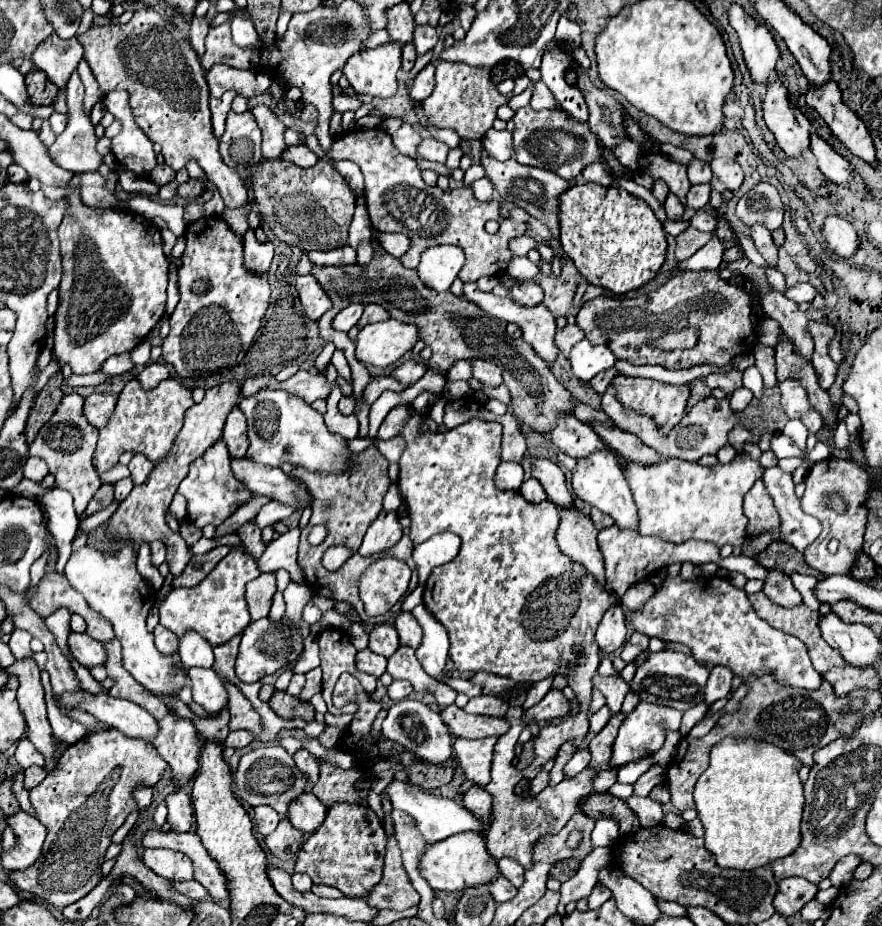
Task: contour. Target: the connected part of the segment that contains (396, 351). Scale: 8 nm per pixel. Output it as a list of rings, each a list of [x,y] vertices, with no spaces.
[[[396,319],[366,325],[358,333],[356,357],[374,367],[390,367],[416,345],[420,339],[418,331],[416,325],[400,323]]]

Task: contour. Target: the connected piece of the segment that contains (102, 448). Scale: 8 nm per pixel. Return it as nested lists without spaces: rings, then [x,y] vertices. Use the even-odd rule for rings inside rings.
[[[136,379],[128,381],[118,397],[118,405],[112,417],[108,419],[108,425],[100,431],[100,437],[96,443],[94,467],[98,469],[98,473],[110,471],[118,463],[118,457],[124,451],[142,453],[154,463],[162,459],[164,455],[168,455],[178,431],[182,429],[184,413],[192,405],[194,405],[192,391],[184,387],[182,383],[178,383],[176,379],[166,379],[152,391],[144,391]]]

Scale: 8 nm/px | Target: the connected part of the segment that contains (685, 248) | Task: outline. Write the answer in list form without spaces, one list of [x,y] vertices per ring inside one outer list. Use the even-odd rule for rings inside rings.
[[[688,227],[684,233],[680,233],[676,237],[676,261],[684,261],[688,257],[692,257],[700,247],[704,247],[708,241],[712,239],[712,233],[700,233],[694,227]]]

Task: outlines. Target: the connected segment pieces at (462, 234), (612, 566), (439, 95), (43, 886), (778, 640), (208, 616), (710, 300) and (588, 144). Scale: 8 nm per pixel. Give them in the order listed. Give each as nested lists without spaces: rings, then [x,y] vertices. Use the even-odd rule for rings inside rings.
[[[376,127],[376,129],[354,129],[350,133],[344,133],[342,137],[334,139],[334,143],[330,145],[330,149],[326,151],[326,155],[330,159],[350,159],[354,161],[360,169],[362,169],[362,175],[364,175],[364,195],[366,195],[366,205],[368,205],[368,213],[370,213],[370,221],[372,221],[372,227],[376,231],[382,231],[382,233],[404,233],[410,237],[410,249],[402,255],[402,265],[408,267],[408,269],[416,269],[418,261],[420,261],[420,253],[428,247],[436,247],[436,245],[458,245],[464,255],[466,255],[466,263],[464,267],[460,269],[458,277],[462,281],[478,281],[480,277],[488,275],[498,275],[498,273],[506,273],[508,269],[508,263],[510,259],[514,257],[510,247],[508,247],[508,241],[514,239],[514,237],[520,237],[524,235],[526,231],[526,225],[522,221],[516,221],[516,219],[502,219],[500,217],[500,205],[496,201],[490,201],[490,203],[480,203],[472,189],[466,187],[466,189],[438,189],[438,187],[430,187],[422,181],[420,177],[420,169],[416,165],[414,159],[402,155],[394,145],[392,145],[392,137],[382,129],[382,127]],[[488,219],[494,219],[498,221],[500,229],[496,233],[486,233],[484,225]]]
[[[612,525],[608,529],[602,529],[598,533],[598,545],[600,545],[600,551],[604,555],[604,569],[606,569],[606,585],[616,591],[620,597],[624,595],[624,591],[630,587],[630,585],[636,585],[644,579],[648,579],[646,575],[654,573],[656,569],[660,569],[662,565],[670,565],[670,563],[692,562],[696,565],[702,565],[702,563],[716,563],[720,568],[725,568],[730,572],[743,573],[749,580],[750,579],[766,579],[768,576],[768,569],[762,567],[753,558],[740,555],[736,557],[731,555],[728,558],[720,557],[720,549],[718,545],[710,543],[710,541],[684,541],[680,545],[676,543],[668,543],[668,541],[662,541],[658,536],[642,536],[636,531],[630,531],[630,529],[620,529],[618,525]]]
[[[440,61],[436,65],[436,89],[434,93],[422,103],[424,115],[420,117],[422,127],[434,127],[434,129],[454,129],[464,139],[482,139],[484,133],[492,127],[496,119],[496,109],[504,103],[508,103],[514,95],[522,93],[530,85],[530,79],[526,75],[520,75],[516,79],[516,87],[510,95],[500,95],[496,85],[490,81],[488,69],[464,65],[464,63],[450,63]]]
[[[104,731],[98,735],[86,735],[78,743],[70,745],[66,753],[60,757],[58,765],[48,773],[48,777],[30,791],[30,803],[34,807],[34,817],[40,819],[42,825],[46,825],[48,835],[44,841],[42,857],[36,861],[36,865],[24,869],[24,871],[8,871],[8,879],[20,889],[28,891],[34,897],[62,909],[66,905],[72,905],[74,901],[88,895],[106,875],[102,875],[100,867],[104,863],[106,849],[112,843],[112,835],[116,829],[124,823],[128,813],[136,811],[136,801],[132,797],[132,789],[138,781],[144,781],[148,787],[154,787],[160,777],[164,775],[168,763],[158,755],[158,751],[152,747],[152,743],[140,743],[138,739],[124,737],[120,731]]]
[[[668,575],[662,587],[658,587],[640,609],[624,609],[624,613],[634,625],[634,631],[656,637],[664,643],[686,645],[702,665],[726,665],[740,677],[748,677],[758,669],[772,669],[780,683],[802,689],[818,689],[822,683],[822,675],[812,667],[806,645],[762,621],[752,611],[746,593],[736,589],[728,579],[714,575],[684,581],[680,575]]]
[[[240,549],[230,551],[196,587],[180,587],[172,589],[160,607],[160,623],[168,627],[180,639],[186,631],[196,631],[202,635],[212,647],[228,643],[234,635],[242,635],[242,631],[250,623],[250,613],[244,599],[244,587],[248,581],[260,575],[256,561]]]
[[[678,271],[666,285],[648,295],[634,299],[602,295],[588,301],[578,317],[576,325],[584,331],[592,345],[608,345],[618,359],[632,365],[660,365],[666,369],[688,369],[694,365],[728,365],[738,353],[752,349],[752,299],[742,289],[724,279],[716,271]],[[680,327],[698,327],[700,339],[694,349],[660,353],[646,345],[648,339],[658,339],[668,331]]]
[[[532,107],[518,109],[514,115],[514,157],[518,163],[554,171],[566,181],[576,179],[582,169],[602,159],[602,141],[592,133],[588,123],[580,123],[564,109],[534,111]]]

